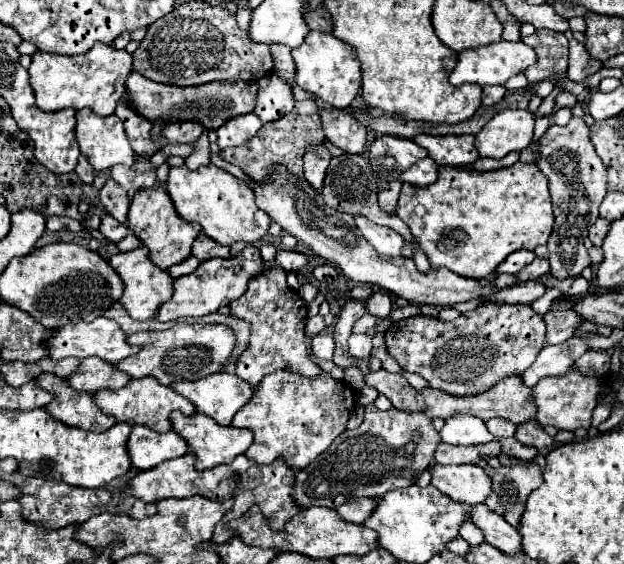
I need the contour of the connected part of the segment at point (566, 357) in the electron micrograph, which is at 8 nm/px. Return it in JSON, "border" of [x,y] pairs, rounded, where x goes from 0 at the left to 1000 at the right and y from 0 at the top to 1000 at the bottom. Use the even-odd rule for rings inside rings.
{"border":[[[915,598],[896,612],[870,615],[857,644],[838,661],[838,679],[857,683],[870,668],[905,665],[941,619],[941,601],[934,598]]]}

